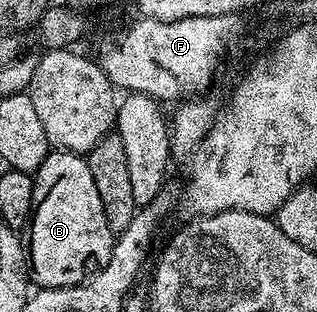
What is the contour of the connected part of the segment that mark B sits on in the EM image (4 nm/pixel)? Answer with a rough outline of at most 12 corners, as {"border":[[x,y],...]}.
{"border":[[53,151],[33,178],[34,286],[86,280],[113,253],[91,167]]}

